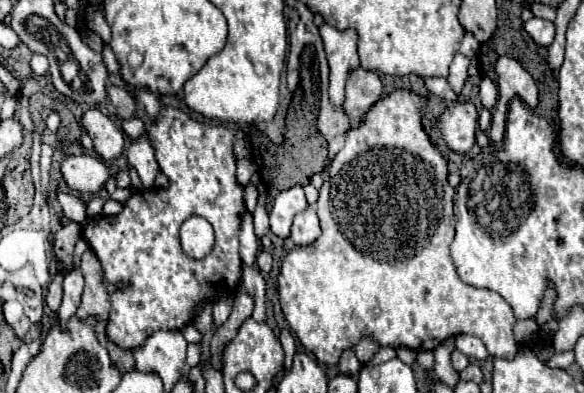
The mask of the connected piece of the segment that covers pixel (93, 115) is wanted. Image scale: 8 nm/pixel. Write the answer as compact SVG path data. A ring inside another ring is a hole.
M85 109L81 121L83 121L85 131L93 139L95 151L103 159L111 161L111 159L121 155L123 143L125 143L123 131L115 125L115 121L109 115L101 113L99 109Z

